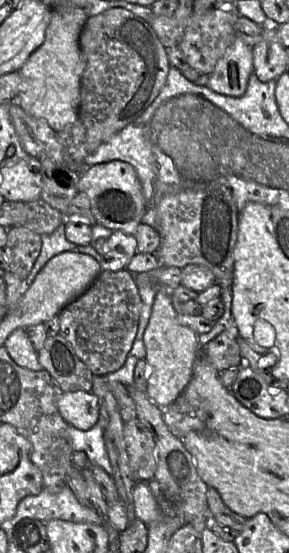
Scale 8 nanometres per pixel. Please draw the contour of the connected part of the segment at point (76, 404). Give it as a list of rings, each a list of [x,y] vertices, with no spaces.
[[[63,392],[57,406],[62,418],[78,430],[90,430],[99,420],[99,402],[92,392]]]

